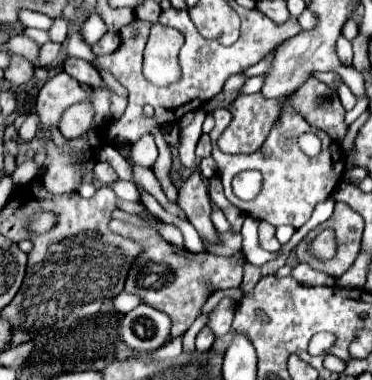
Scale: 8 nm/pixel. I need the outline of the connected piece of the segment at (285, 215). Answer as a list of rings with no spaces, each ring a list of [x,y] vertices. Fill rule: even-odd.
[[[289,105],[283,107],[283,115],[279,117],[279,123],[275,123],[275,127],[271,129],[265,145],[257,153],[251,153],[251,155],[225,155],[225,153],[221,153],[219,147],[217,147],[217,139],[223,133],[223,129],[229,125],[232,115],[228,109],[216,109],[213,112],[213,117],[215,126],[211,131],[211,143],[213,143],[211,157],[217,163],[219,177],[221,177],[223,187],[225,187],[225,197],[233,205],[237,205],[243,213],[247,213],[247,215],[251,215],[259,221],[267,221],[275,227],[293,225],[295,229],[299,229],[301,225],[305,225],[309,221],[315,205],[329,199],[333,189],[341,181],[341,175],[345,171],[345,155],[341,155],[339,145],[327,133],[323,133],[319,129],[313,129],[301,115],[295,115]],[[305,131],[315,131],[319,135],[321,143],[323,143],[321,153],[315,155],[315,157],[307,157],[297,145],[297,137]],[[245,169],[257,169],[263,175],[261,191],[253,201],[241,201],[231,191],[233,177],[237,173],[245,171]]]

